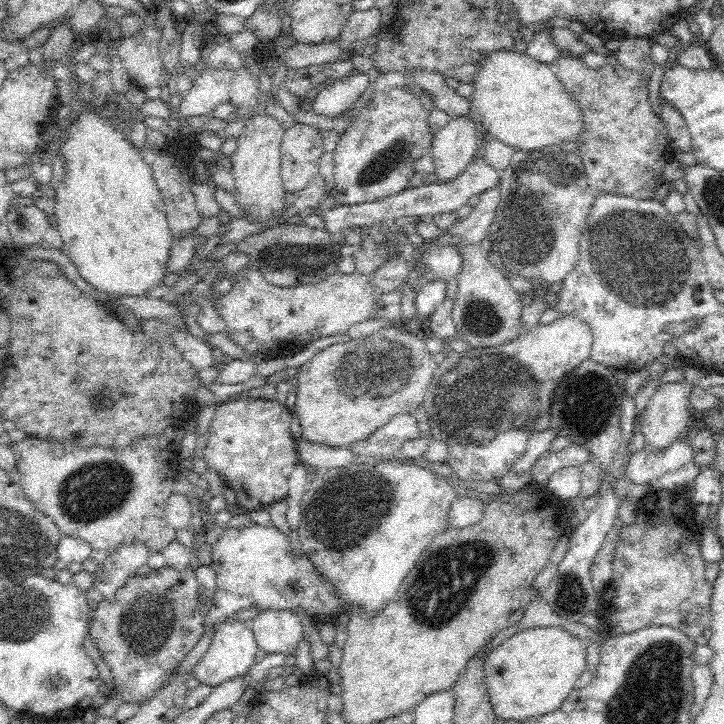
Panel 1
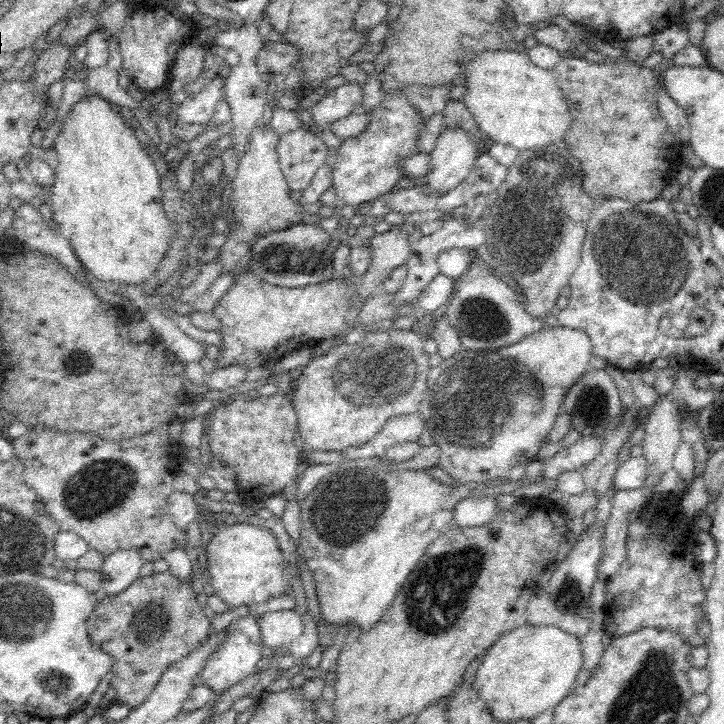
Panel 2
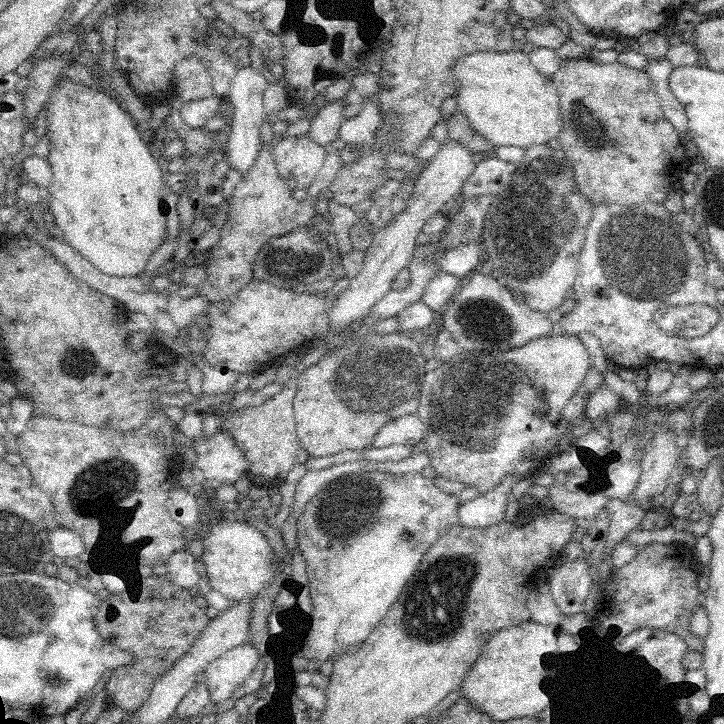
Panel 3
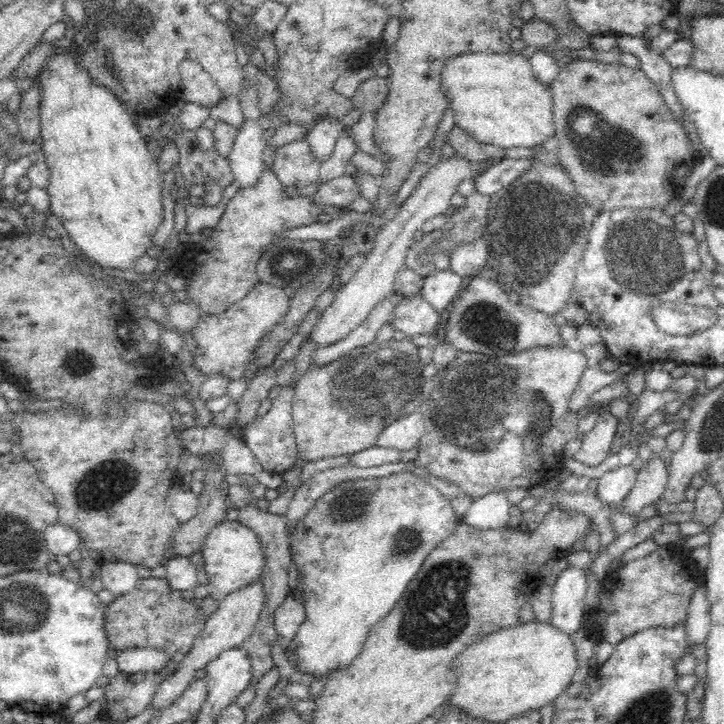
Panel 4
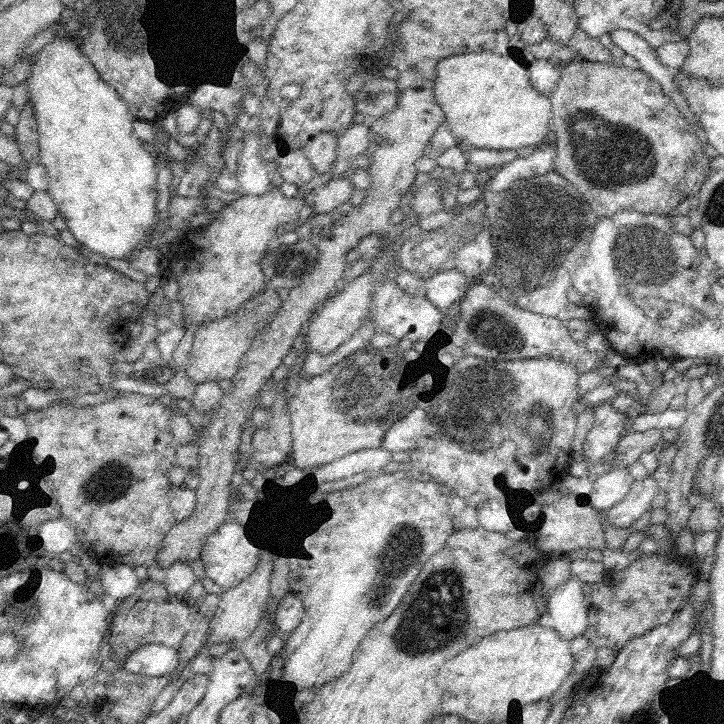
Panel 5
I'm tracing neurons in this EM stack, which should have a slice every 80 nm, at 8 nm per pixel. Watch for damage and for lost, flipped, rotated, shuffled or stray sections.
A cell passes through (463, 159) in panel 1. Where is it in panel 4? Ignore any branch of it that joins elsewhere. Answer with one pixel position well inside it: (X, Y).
(432, 197)

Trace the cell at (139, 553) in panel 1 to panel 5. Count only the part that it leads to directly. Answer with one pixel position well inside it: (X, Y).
(120, 580)

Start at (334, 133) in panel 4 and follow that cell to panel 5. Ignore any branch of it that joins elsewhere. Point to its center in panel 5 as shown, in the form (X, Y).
(322, 150)

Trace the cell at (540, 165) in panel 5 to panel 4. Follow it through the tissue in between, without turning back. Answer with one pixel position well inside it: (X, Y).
(497, 177)

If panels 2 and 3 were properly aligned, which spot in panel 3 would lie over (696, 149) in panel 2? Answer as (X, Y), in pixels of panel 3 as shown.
(696, 149)

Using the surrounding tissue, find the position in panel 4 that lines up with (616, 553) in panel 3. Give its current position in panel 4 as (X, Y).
(616, 553)

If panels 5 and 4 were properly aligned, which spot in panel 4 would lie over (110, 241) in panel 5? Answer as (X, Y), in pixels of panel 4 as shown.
(110, 241)

